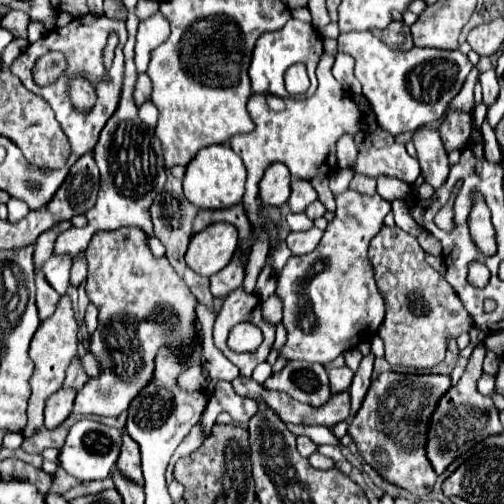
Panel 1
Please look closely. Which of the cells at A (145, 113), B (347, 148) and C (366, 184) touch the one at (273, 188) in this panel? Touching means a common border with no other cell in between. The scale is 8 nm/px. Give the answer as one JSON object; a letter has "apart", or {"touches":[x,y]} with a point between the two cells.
{"A":"apart","B":"apart","C":"apart"}

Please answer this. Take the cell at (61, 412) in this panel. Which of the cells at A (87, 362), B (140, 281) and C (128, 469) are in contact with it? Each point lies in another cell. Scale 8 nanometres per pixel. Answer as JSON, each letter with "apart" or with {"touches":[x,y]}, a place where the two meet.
{"A":"apart","B":{"touches":[73,401]},"C":"apart"}

